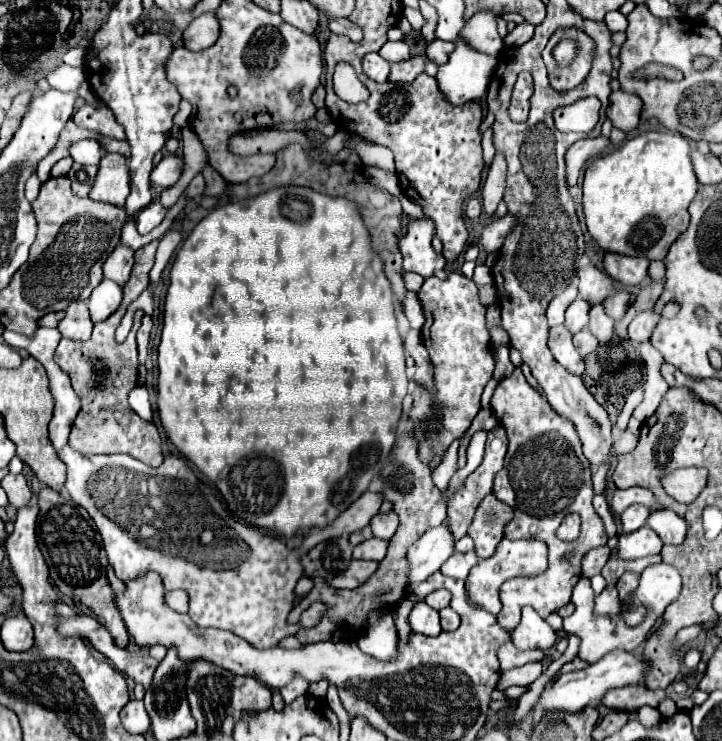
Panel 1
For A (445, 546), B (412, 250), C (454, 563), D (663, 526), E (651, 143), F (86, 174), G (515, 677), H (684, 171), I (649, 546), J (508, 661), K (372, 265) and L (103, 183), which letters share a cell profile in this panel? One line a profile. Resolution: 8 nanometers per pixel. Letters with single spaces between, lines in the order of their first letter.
A
B
C
D
E H
F
G
I
J
K
L

